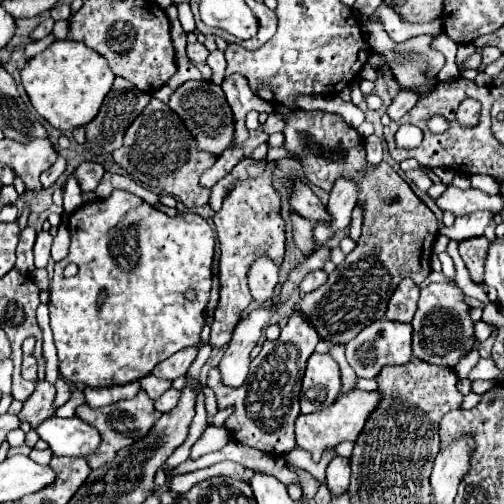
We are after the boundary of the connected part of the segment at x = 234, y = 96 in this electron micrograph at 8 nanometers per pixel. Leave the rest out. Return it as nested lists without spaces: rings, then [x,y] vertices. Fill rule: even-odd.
[[[228,75],[222,81],[222,89],[226,93],[226,99],[234,111],[236,117],[236,143],[246,141],[248,137],[248,129],[244,127],[244,117],[250,109],[256,109],[260,113],[272,113],[274,105],[270,105],[268,101],[262,101],[260,97],[256,97],[246,81],[246,77],[242,75]]]

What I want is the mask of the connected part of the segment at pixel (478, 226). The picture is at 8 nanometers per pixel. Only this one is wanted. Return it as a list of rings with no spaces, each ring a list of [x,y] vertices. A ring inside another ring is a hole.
[[[476,211],[464,217],[456,217],[456,223],[450,229],[444,229],[444,233],[454,241],[478,237],[478,235],[484,235],[484,229],[492,221],[492,217],[494,215],[490,211]]]

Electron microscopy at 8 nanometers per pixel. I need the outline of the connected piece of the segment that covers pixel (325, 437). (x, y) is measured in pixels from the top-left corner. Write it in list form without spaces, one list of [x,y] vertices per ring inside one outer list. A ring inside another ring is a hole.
[[[352,389],[348,393],[342,393],[338,401],[334,401],[330,407],[310,413],[310,415],[300,415],[296,419],[296,445],[312,455],[312,461],[320,461],[326,449],[336,447],[342,441],[356,441],[360,435],[360,429],[364,427],[364,421],[368,419],[368,413],[372,413],[376,401],[378,401],[376,391],[358,391]]]

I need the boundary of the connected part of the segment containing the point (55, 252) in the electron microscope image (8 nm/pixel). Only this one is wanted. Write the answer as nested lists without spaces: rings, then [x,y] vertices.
[[[62,223],[58,227],[58,233],[54,237],[54,243],[52,243],[52,259],[54,261],[60,261],[68,255],[68,247],[70,247],[70,233],[68,233],[68,227],[66,223]]]

